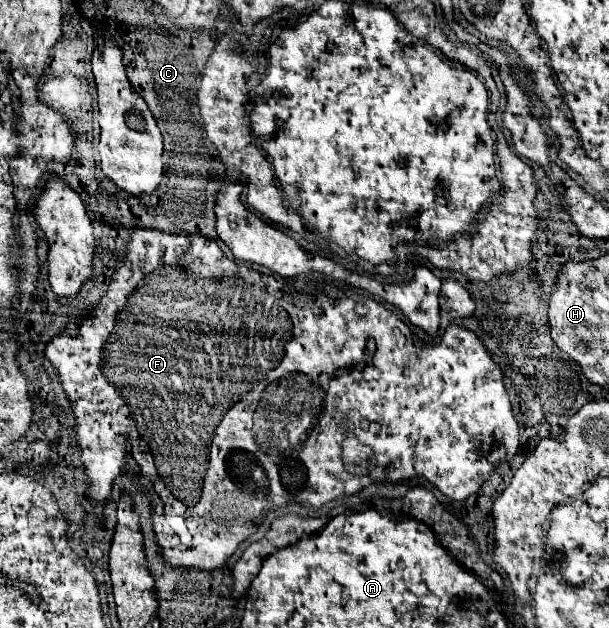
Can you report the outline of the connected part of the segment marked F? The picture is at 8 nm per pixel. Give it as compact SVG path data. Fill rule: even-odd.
M136 228L132 234L132 240L128 242L128 248L126 248L126 262L110 278L108 294L90 310L88 318L82 322L82 326L78 328L78 332L74 336L70 336L66 332L56 336L48 344L46 356L58 370L60 382L66 390L66 396L72 404L72 410L76 416L76 422L78 422L76 438L78 438L78 444L82 446L82 462L86 466L88 482L90 482L90 498L94 500L94 510L98 512L98 518L102 518L102 514L100 514L102 504L110 498L114 478L120 476L120 472L122 472L122 462L126 456L124 439L126 438L132 444L132 456L140 464L142 474L148 480L152 480L156 494L162 496L164 510L160 516L154 516L154 530L156 530L158 546L162 548L166 562L170 562L172 566L182 566L182 568L188 568L188 566L204 568L204 570L222 568L224 562L234 554L236 546L242 540L246 540L250 534L254 534L254 520L260 518L262 512L272 512L278 506L294 504L294 502L304 504L306 508L318 508L324 502L330 502L340 496L350 496L350 494L362 490L366 486L366 482L368 484L374 480L384 482L387 480L386 466L390 466L390 464L394 464L396 472L399 472L399 474L394 474L394 480L424 476L442 494L446 494L454 500L462 500L462 498L478 492L482 482L490 476L494 464L492 464L492 458L486 458L486 456L498 446L498 442L503 440L505 446L509 446L506 454L514 454L514 450L518 448L518 424L512 414L512 406L510 406L510 400L508 400L508 394L506 394L506 388L502 382L502 370L498 364L492 362L492 358L488 356L486 348L482 346L482 342L476 338L474 332L470 332L458 324L450 324L446 328L444 336L440 338L440 342L434 344L432 338L428 338L422 330L408 326L396 314L392 314L390 310L386 310L382 304L378 304L372 298L366 298L352 290L336 290L332 296L326 292L312 292L312 294L304 292L300 286L296 286L296 282L266 276L266 274L260 274L258 270L236 264L234 260L224 256L224 252L218 248L218 244L214 240L210 240L202 234L196 234L196 232L168 236L168 234L162 234L160 230ZM372 340L374 340L374 356L372 356L372 360L368 360L364 364L362 358ZM322 374L330 376L328 384L322 386L324 390L318 386ZM348 438L356 438L360 444L364 444L372 450L372 454L376 458L376 467L372 472L348 472L346 464L344 464L344 468L342 468L344 478L338 478L336 474L332 474L328 470L328 464L334 462L334 456L330 458L328 452L338 448L342 454L342 442Z

